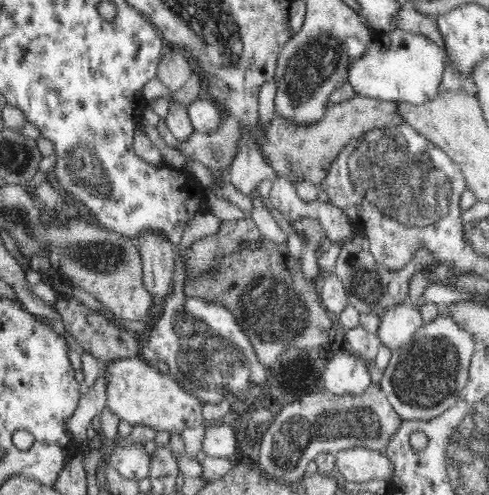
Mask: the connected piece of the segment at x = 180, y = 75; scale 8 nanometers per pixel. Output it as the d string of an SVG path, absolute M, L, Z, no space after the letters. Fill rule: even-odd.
M172 49L160 59L157 79L169 92L174 93L190 80L192 72L188 59L182 55L182 49Z

